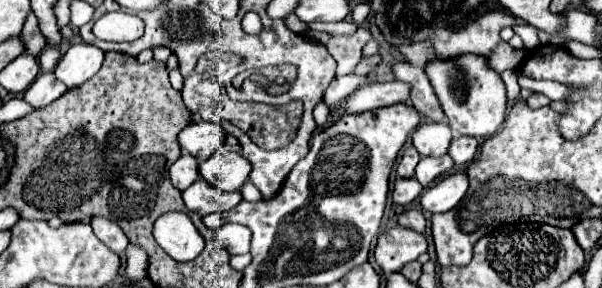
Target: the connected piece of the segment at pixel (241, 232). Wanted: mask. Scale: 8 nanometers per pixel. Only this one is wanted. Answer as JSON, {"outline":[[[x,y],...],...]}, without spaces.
{"outline":[[[226,224],[220,230],[220,244],[228,254],[246,254],[250,250],[250,230],[240,224]]]}

